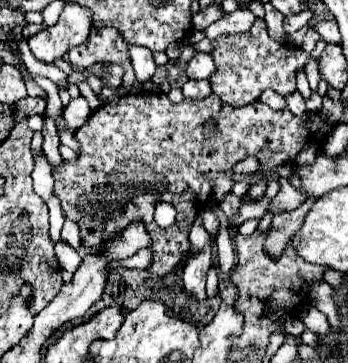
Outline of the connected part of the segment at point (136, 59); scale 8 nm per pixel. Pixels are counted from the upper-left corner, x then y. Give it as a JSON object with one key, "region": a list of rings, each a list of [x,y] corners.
{"region":[[[129,45],[129,54],[133,69],[135,69],[136,80],[139,83],[147,83],[151,81],[157,65],[153,61],[152,52],[139,45]]]}

